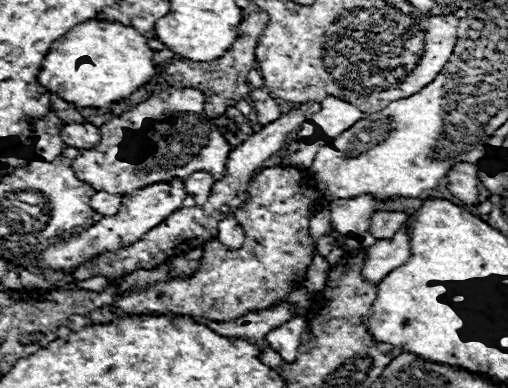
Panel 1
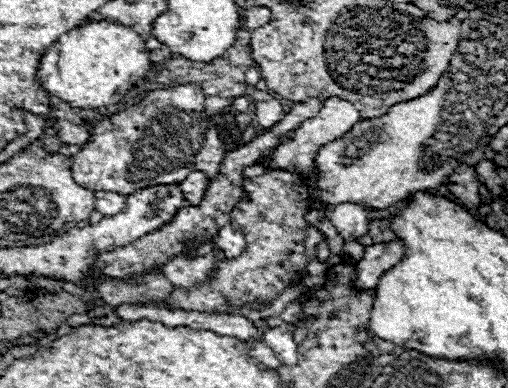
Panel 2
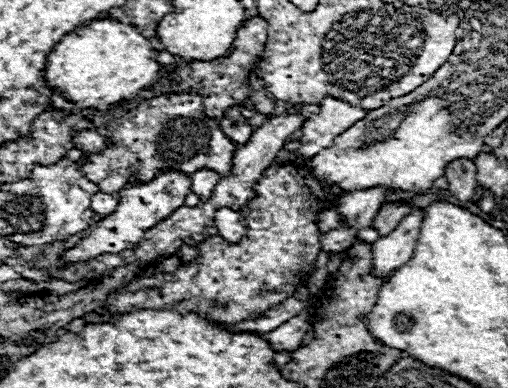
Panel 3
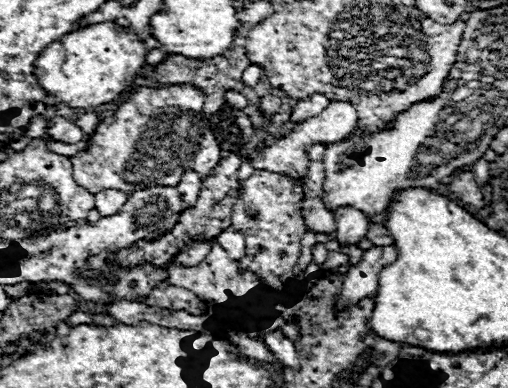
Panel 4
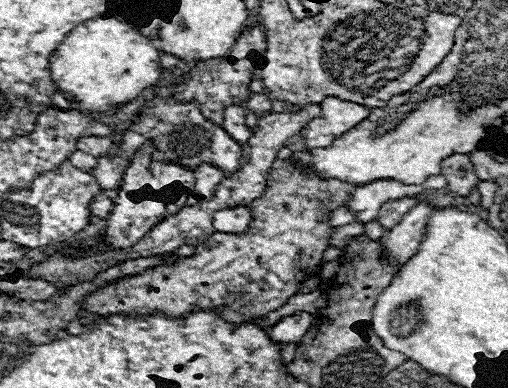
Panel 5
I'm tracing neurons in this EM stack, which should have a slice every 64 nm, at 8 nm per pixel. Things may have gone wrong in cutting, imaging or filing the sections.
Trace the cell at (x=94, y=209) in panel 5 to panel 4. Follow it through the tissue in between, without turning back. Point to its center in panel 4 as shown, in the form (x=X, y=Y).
(x=108, y=203)

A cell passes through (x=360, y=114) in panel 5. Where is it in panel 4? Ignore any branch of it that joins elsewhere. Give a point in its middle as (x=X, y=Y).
(x=288, y=156)

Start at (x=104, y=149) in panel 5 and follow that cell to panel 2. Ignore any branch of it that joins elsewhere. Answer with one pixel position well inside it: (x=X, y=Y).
(x=71, y=134)

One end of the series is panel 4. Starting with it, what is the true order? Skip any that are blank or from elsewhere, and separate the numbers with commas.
4, 2, 1, 3, 5

